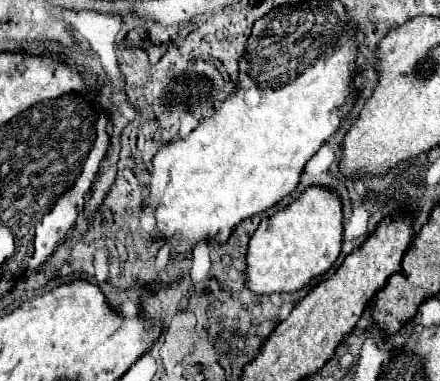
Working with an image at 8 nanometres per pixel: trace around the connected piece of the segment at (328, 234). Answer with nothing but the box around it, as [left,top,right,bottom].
[245,188,341,296]

